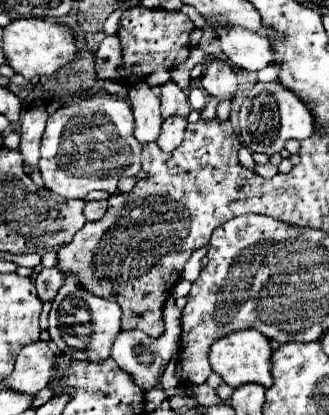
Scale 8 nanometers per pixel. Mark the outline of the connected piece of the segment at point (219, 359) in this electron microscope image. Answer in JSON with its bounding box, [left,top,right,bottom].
[210,329,274,389]

